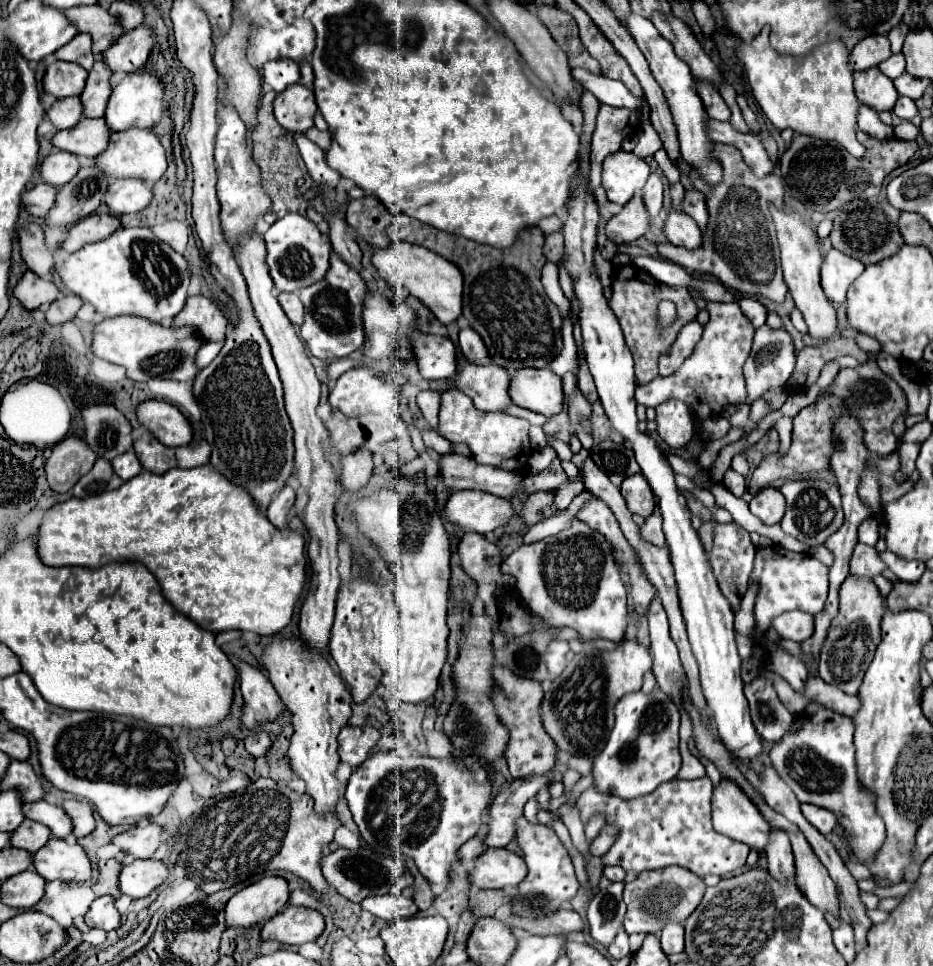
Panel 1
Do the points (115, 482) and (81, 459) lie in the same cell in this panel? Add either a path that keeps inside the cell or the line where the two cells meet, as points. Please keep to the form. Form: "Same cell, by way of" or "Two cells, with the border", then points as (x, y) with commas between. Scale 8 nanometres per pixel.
Two cells, with the border (70, 492), (74, 485), (86, 473), (92, 470), (97, 458)

